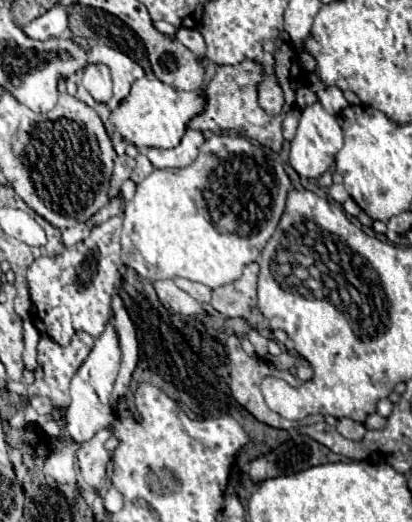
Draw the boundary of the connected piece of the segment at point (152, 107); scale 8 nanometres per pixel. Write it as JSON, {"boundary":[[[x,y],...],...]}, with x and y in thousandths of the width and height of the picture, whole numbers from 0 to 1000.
{"boundary":[[[337,151],[323,159],[313,182],[289,193],[279,209],[269,209],[269,239],[279,251],[323,274],[333,285],[342,282],[391,282],[415,285],[439,270],[439,259],[454,247],[454,236],[478,213],[488,213],[493,190],[488,174],[425,174],[420,167],[391,159],[386,151]]]}

